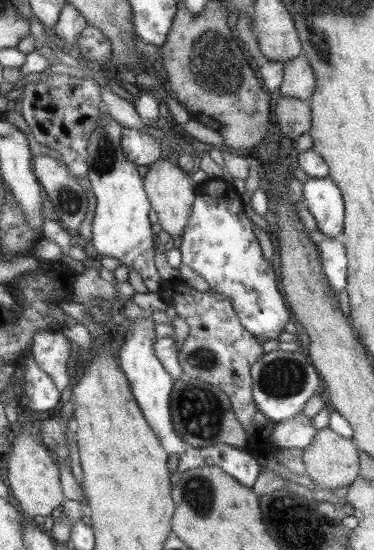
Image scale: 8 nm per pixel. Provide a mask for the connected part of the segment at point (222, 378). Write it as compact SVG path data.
M181 278L163 281L160 293L165 307L174 307L177 315L190 327L188 338L178 351L184 375L220 389L230 399L234 414L248 438L249 451L266 455L275 453L277 447L272 439L276 424L269 421L253 401L252 368L263 359L264 349L252 335L248 335L249 330L241 324L230 297L211 290L200 293L195 288L184 285Z

